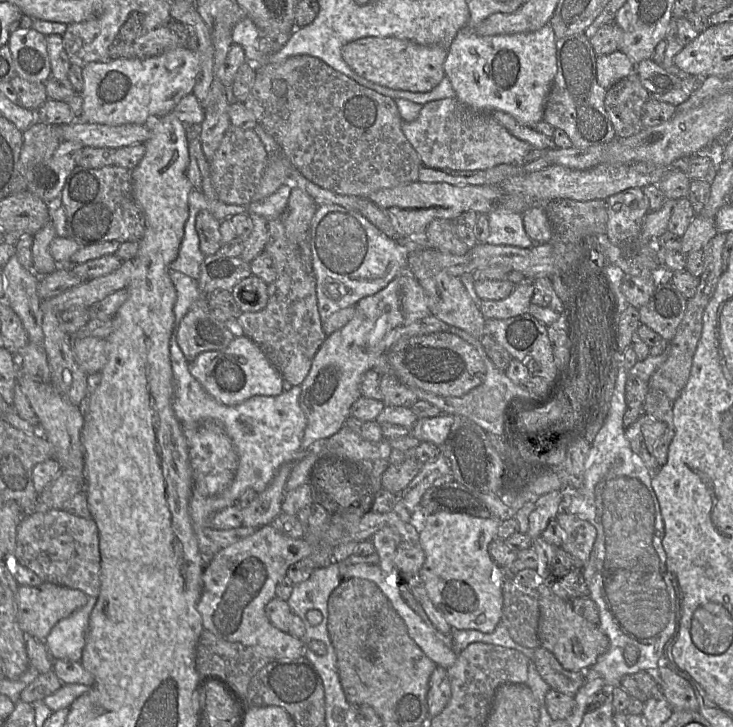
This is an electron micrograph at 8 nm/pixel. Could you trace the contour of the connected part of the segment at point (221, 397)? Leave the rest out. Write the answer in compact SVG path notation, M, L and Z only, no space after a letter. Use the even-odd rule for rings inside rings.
M247 336L235 337L220 351L200 353L189 363L191 375L215 400L226 406L238 405L254 396L278 396L284 378L262 349Z

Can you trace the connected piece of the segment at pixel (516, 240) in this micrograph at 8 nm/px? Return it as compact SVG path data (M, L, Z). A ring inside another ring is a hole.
M494 210L487 214L489 236L486 242L492 245L512 245L529 248L534 245L524 229L523 217L520 213Z

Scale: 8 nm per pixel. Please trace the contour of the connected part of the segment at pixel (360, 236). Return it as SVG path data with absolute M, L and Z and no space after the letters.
M336 204L318 205L310 226L313 273L316 277L318 310L322 322L333 313L355 306L359 300L385 288L395 277L408 272L408 249L389 238L360 212Z

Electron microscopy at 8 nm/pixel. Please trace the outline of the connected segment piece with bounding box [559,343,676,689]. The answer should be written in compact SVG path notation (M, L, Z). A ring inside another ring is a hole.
M668 343L662 354L638 360L629 370L619 368L607 416L585 461L583 485L578 489L563 488L559 506L559 513L575 514L590 522L597 531L583 576L590 591L589 597L599 611L598 627L609 638L610 647L590 669L599 673L605 681L605 688L609 689L620 686L626 675L638 672L656 674L663 665L664 647L673 637L676 626L676 594L666 567L666 552L662 545L664 521L652 488L652 472L632 451L623 425L628 408L625 400L628 374L649 380L669 352ZM628 645L639 649L639 658L632 665L628 665L624 658Z

